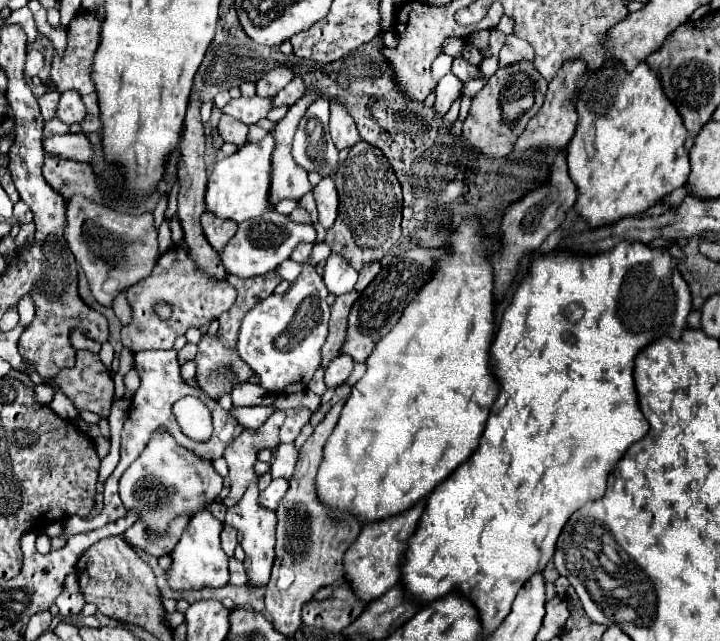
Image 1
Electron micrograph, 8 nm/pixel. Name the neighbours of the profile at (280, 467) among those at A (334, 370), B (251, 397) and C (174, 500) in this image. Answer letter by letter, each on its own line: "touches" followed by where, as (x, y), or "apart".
A: apart
B: apart
C: apart

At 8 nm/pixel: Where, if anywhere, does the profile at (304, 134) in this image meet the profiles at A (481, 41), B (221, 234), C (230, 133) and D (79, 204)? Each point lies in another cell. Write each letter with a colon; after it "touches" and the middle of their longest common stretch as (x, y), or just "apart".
A: apart
B: apart
C: apart
D: apart

